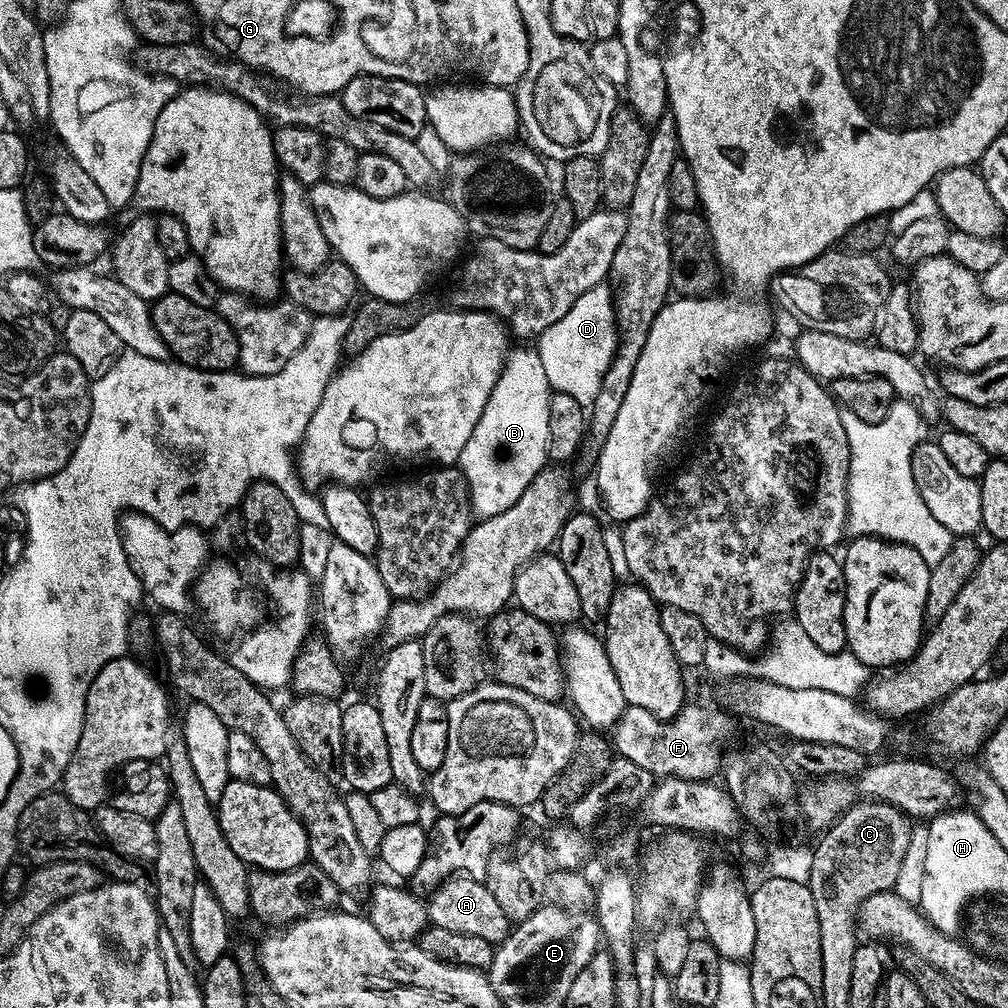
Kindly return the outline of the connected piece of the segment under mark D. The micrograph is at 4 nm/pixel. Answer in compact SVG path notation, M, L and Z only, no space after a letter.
M607 283L594 286L538 337L538 351L553 392L570 394L574 402L591 406L616 353L616 301Z

